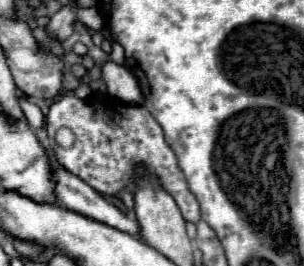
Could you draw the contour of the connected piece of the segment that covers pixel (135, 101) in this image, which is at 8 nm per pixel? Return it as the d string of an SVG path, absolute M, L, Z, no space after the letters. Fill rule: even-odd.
M108 61L102 67L102 79L112 97L116 97L128 105L140 105L144 101L144 95L140 91L136 77L126 67Z

